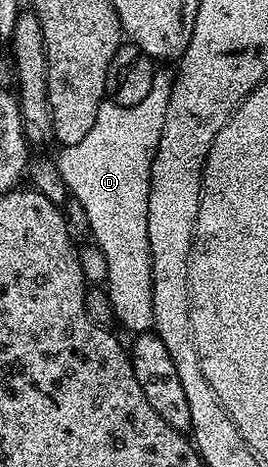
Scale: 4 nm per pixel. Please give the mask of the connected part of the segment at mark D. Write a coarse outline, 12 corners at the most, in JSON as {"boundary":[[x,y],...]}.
{"boundary":[[171,68],[59,151],[117,322],[154,326],[150,175]]}

